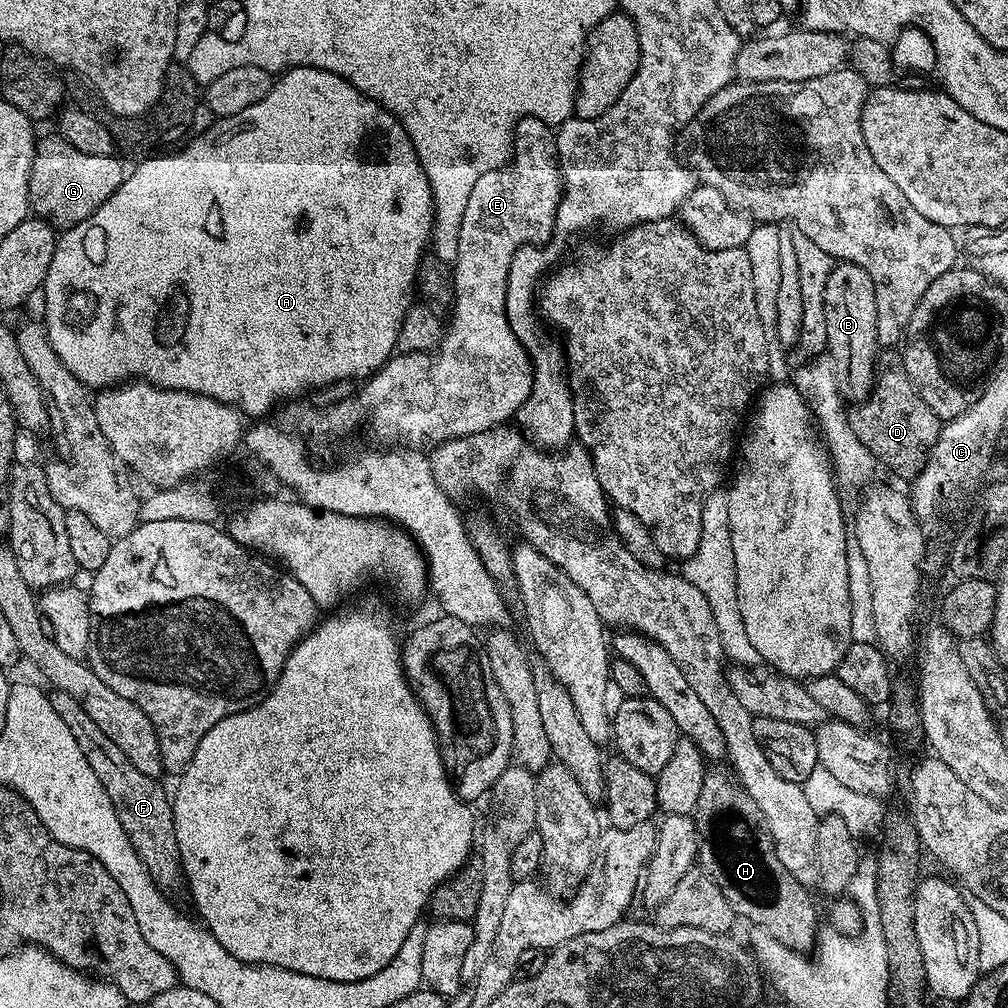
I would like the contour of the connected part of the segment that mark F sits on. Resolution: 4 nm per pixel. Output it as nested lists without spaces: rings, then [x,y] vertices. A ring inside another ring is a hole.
[[[53,691],[48,701],[50,706],[54,706],[54,714],[66,722],[70,734],[74,734],[74,742],[78,742],[78,750],[82,750],[86,762],[90,762],[90,770],[94,770],[98,782],[102,782],[118,814],[118,822],[122,822],[122,830],[126,830],[126,838],[130,838],[130,846],[134,846],[138,858],[142,858],[142,866],[146,866],[152,881],[169,898],[185,895],[184,867],[180,865],[169,789],[167,792],[157,777],[147,776],[142,774],[142,770],[137,770],[130,758],[126,758],[126,754],[122,754],[122,750],[118,750],[118,746],[114,746],[106,734],[102,734],[94,718],[90,718],[90,714],[86,714],[86,710],[82,710],[82,706],[70,698],[70,694]]]

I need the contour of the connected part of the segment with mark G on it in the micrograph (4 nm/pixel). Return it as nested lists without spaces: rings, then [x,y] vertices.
[[[58,134],[41,135],[36,141],[36,153],[30,166],[28,179],[28,206],[39,219],[48,221],[53,228],[72,228],[78,222],[90,218],[118,190],[124,180],[126,168],[116,161],[115,155],[99,156],[82,154],[74,150]]]

